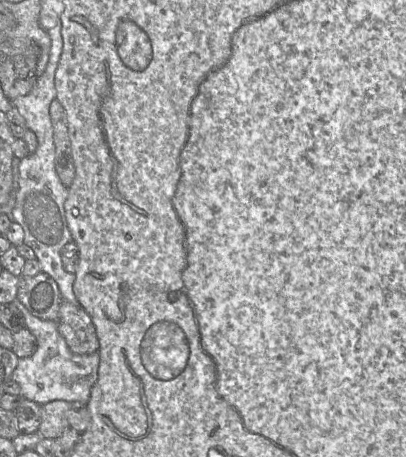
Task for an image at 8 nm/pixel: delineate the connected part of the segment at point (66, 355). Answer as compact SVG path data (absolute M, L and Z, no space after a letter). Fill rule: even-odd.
M17 299L12 303L22 313L26 328L37 340L35 353L29 357L19 358L18 364L11 375L11 379L17 382L21 388L20 396L40 405L54 400L76 401L87 404L91 389L98 378L99 353L94 352L85 355L73 353L54 322L35 317Z

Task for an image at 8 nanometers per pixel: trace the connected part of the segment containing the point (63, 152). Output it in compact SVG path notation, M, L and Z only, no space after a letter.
M55 98L49 108L55 145L55 170L68 189L75 177L75 165L68 133L68 123L62 104Z

